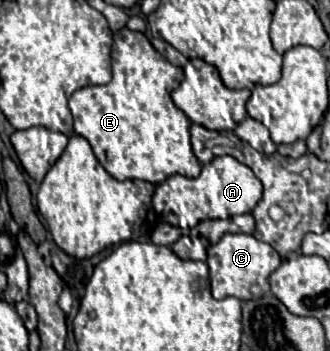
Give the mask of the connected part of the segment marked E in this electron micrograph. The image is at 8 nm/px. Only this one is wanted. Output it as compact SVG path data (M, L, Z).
M123 28L123 30L119 30L119 32L113 34L111 58L113 58L113 80L111 80L109 84L105 84L105 86L85 86L85 88L77 90L77 92L69 98L69 110L71 110L71 114L73 114L73 130L75 130L75 134L83 136L83 138L91 144L91 148L93 148L93 152L95 152L95 158L99 160L99 164L101 164L115 180L145 180L145 182L151 182L151 184L161 184L163 180L167 180L167 178L173 176L173 174L181 174L181 176L187 176L187 178L199 176L201 164L199 164L199 160L195 158L193 150L191 150L189 118L173 104L171 94L169 94L169 92L173 92L173 90L181 84L181 80L183 80L183 70L177 68L177 66L173 66L169 60L165 60L165 58L151 46L151 42L145 38L143 32L133 32L133 30L129 30L129 28Z

